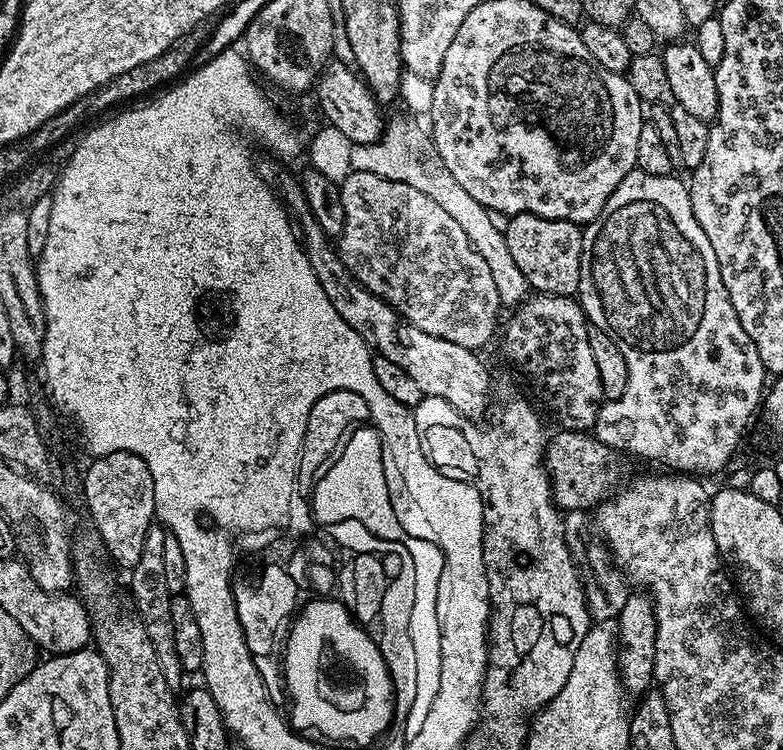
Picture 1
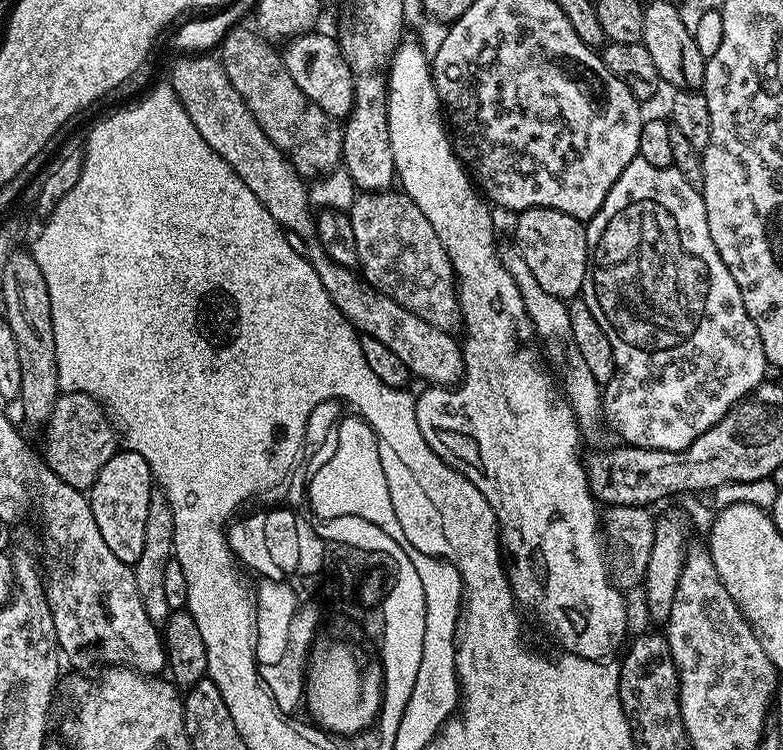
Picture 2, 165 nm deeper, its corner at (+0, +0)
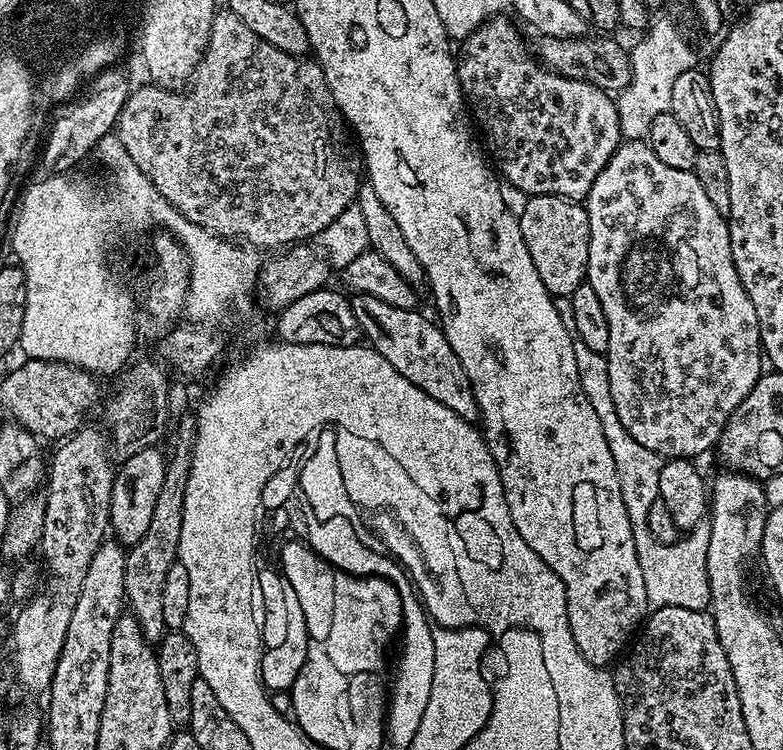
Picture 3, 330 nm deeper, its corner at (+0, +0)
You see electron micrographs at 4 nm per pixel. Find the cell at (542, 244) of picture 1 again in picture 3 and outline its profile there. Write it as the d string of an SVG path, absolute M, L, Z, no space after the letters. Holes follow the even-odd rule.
M530 196L520 217L522 242L530 252L530 262L542 278L542 286L553 298L571 298L574 290L585 283L588 275L590 226L583 203L563 200L561 196Z

